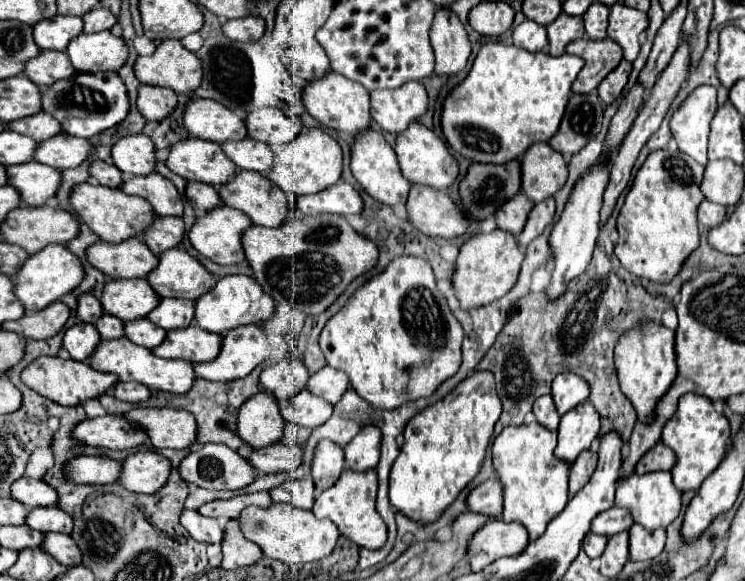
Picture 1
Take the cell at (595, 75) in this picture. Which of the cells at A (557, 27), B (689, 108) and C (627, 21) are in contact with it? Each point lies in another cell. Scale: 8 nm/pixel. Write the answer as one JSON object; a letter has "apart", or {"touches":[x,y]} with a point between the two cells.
{"A":{"touches":[573,40]},"B":"apart","C":{"touches":[617,43]}}

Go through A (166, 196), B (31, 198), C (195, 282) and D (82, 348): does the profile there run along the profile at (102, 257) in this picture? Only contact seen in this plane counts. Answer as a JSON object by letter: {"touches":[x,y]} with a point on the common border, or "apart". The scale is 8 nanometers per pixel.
{"A":"apart","B":"apart","C":{"touches":[154,267]},"D":"apart"}

